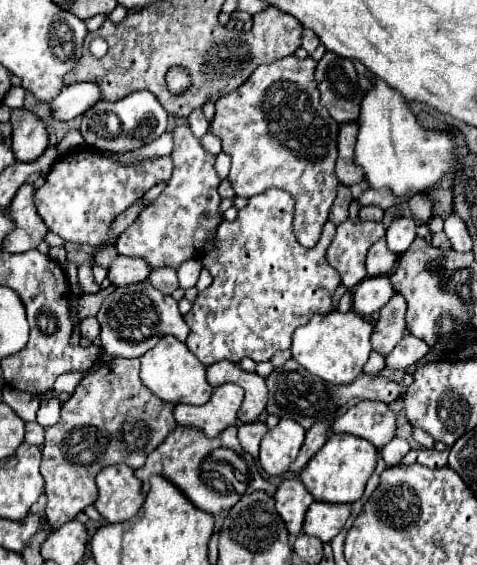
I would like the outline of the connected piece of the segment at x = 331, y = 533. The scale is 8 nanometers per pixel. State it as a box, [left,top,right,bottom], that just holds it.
[304,502,352,542]

